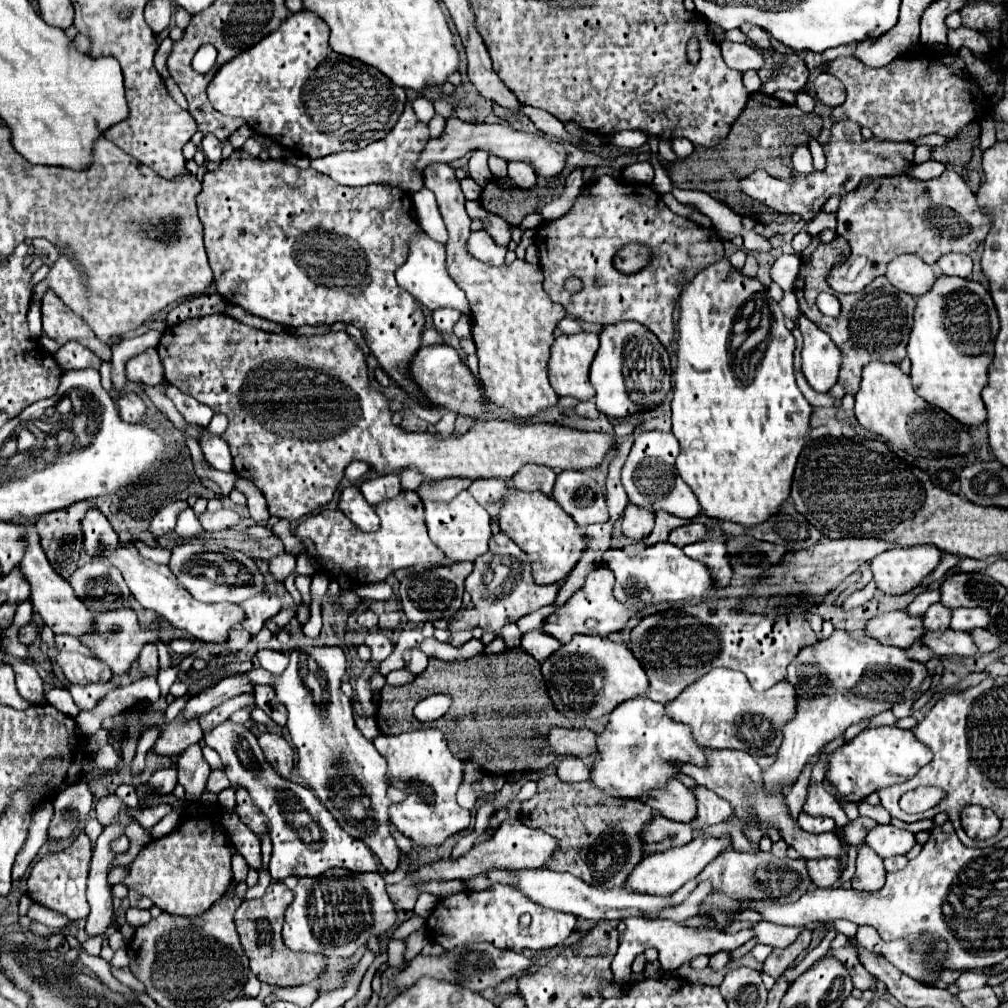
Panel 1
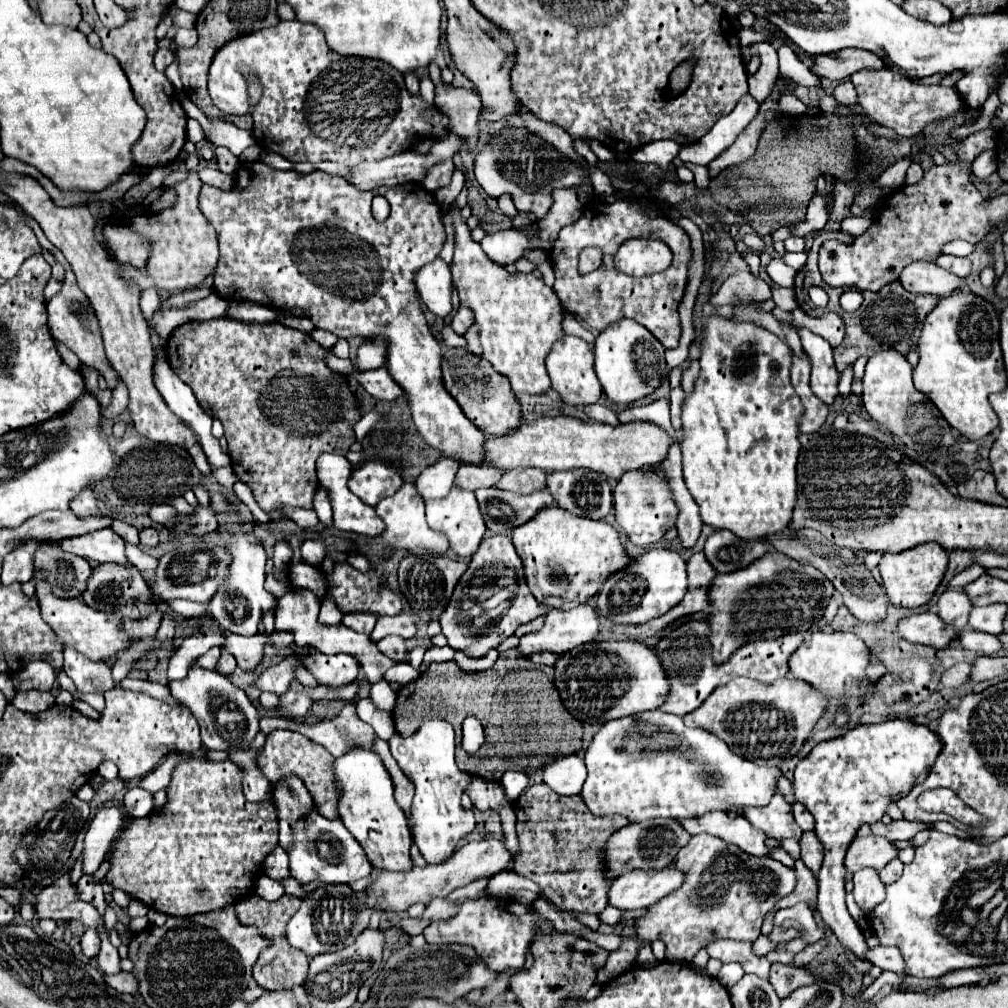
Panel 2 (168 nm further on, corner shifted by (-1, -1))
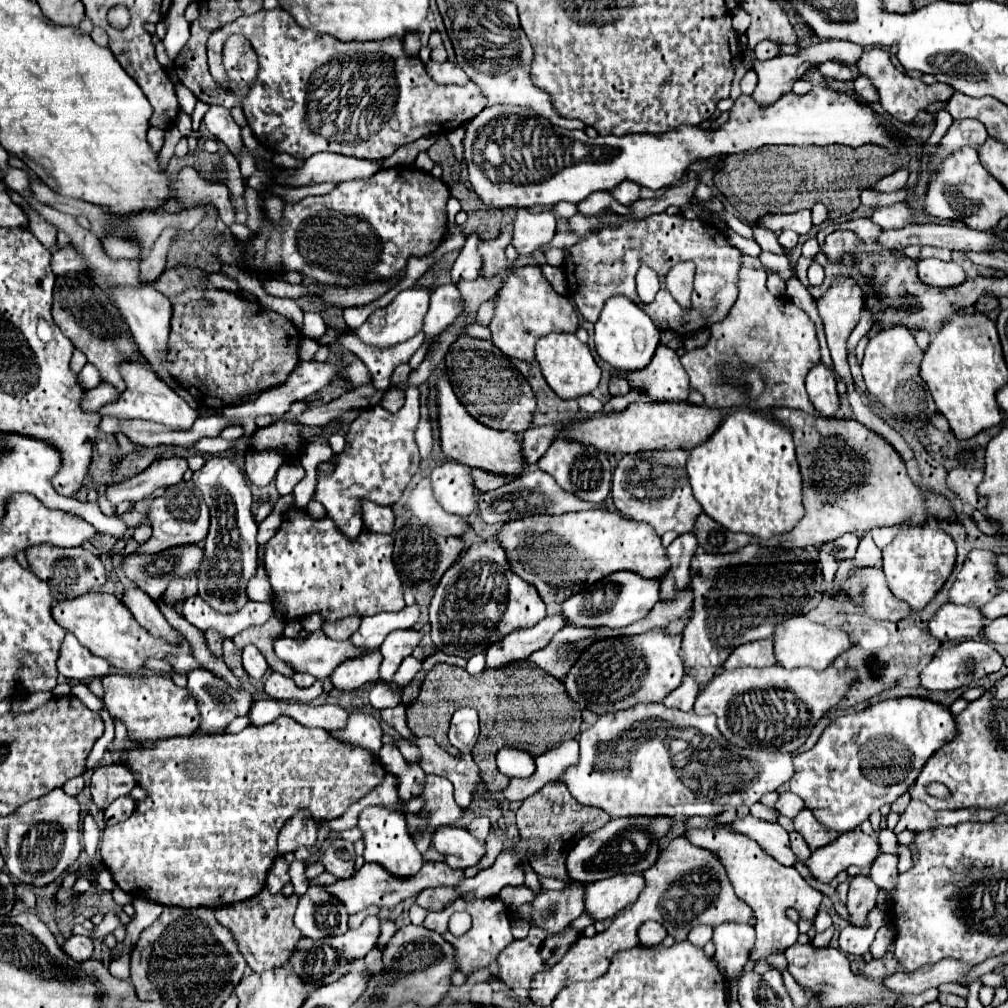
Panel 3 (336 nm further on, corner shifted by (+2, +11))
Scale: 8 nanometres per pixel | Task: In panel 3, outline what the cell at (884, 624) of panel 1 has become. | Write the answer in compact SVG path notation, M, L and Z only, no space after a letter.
M945 603L929 623L929 631L941 641L963 641L981 637L985 615L977 607Z

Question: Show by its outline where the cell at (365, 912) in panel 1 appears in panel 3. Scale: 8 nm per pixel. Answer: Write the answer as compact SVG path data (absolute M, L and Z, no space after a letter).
M309 887L309 891L299 899L295 925L303 937L327 939L347 931L347 911L333 895L323 891L323 887Z

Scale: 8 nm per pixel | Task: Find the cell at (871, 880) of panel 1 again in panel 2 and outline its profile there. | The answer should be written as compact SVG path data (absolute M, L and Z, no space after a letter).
M860 869L854 873L854 899L864 911L872 909L872 905L882 903L884 897L886 887L880 881L876 869Z

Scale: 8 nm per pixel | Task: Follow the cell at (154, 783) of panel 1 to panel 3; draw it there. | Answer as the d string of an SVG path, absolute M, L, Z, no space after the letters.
M119 797L105 809L105 825L115 825L123 819L127 819L135 809L135 801L129 797Z

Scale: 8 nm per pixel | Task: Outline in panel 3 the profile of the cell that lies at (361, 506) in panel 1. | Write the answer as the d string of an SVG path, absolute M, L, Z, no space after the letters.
M363 501L363 523L373 533L391 533L395 515L391 507L373 505L371 501Z

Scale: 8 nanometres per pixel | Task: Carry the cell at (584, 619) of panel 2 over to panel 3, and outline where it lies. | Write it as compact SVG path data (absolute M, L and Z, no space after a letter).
M551 615L541 619L533 629L519 629L509 633L501 641L487 647L485 669L499 669L513 661L527 659L533 651L543 649L561 627L565 627L565 619L561 615Z

